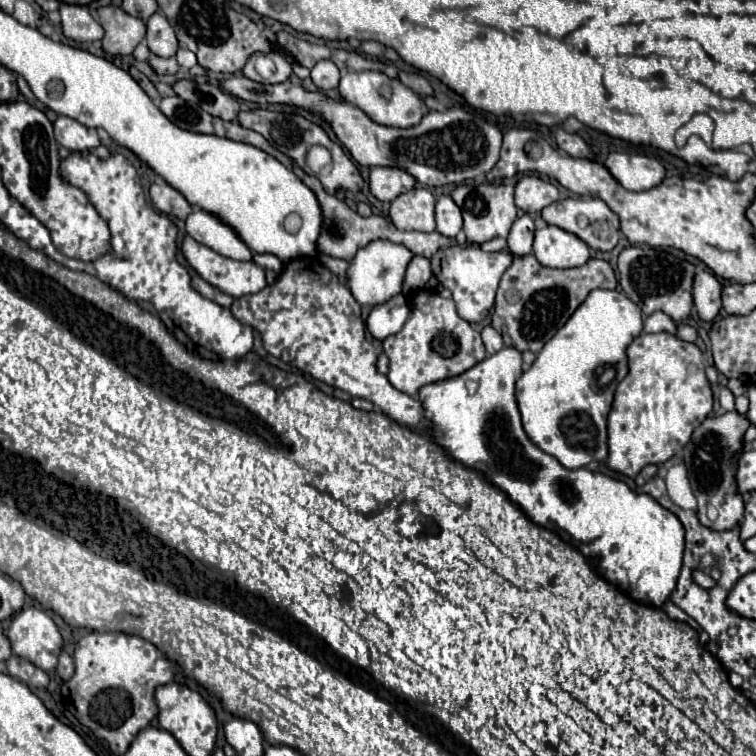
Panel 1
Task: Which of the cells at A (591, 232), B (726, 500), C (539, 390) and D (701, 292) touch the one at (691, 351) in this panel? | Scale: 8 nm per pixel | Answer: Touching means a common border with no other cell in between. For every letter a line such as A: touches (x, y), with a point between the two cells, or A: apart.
A: apart
B: touches (694, 429)
C: touches (614, 395)
D: apart

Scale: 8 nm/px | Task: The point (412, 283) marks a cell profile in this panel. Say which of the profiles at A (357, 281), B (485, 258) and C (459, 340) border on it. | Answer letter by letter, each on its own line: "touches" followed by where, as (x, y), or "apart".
A: touches (405, 272)
B: touches (430, 267)
C: touches (419, 290)

